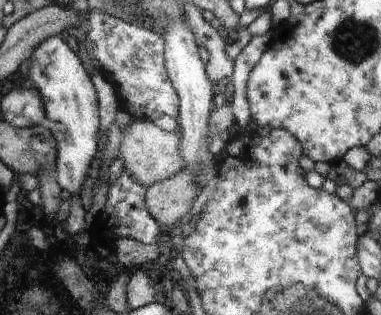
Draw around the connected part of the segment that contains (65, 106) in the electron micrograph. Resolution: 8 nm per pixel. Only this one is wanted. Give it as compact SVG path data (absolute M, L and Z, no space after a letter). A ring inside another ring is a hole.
M58 34L40 42L34 48L28 64L30 80L41 93L46 106L46 121L42 126L50 130L58 145L53 176L62 190L70 194L79 193L98 148L99 108L96 90L78 56L62 38L58 38Z

